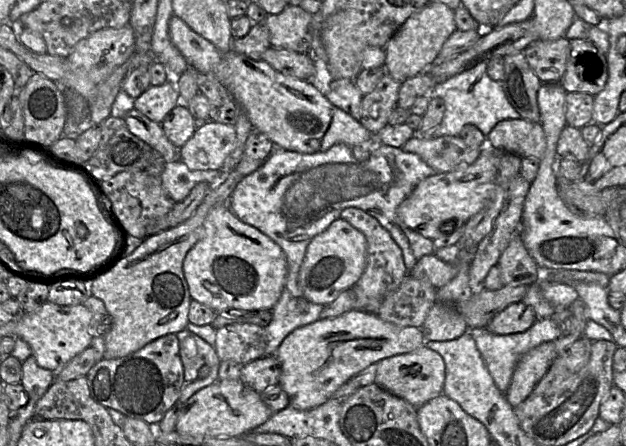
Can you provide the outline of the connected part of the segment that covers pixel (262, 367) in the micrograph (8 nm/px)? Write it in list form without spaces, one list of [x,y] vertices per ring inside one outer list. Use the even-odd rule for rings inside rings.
[[[274,355],[263,356],[241,368],[240,379],[247,386],[262,394],[266,389],[278,385],[281,365]]]

